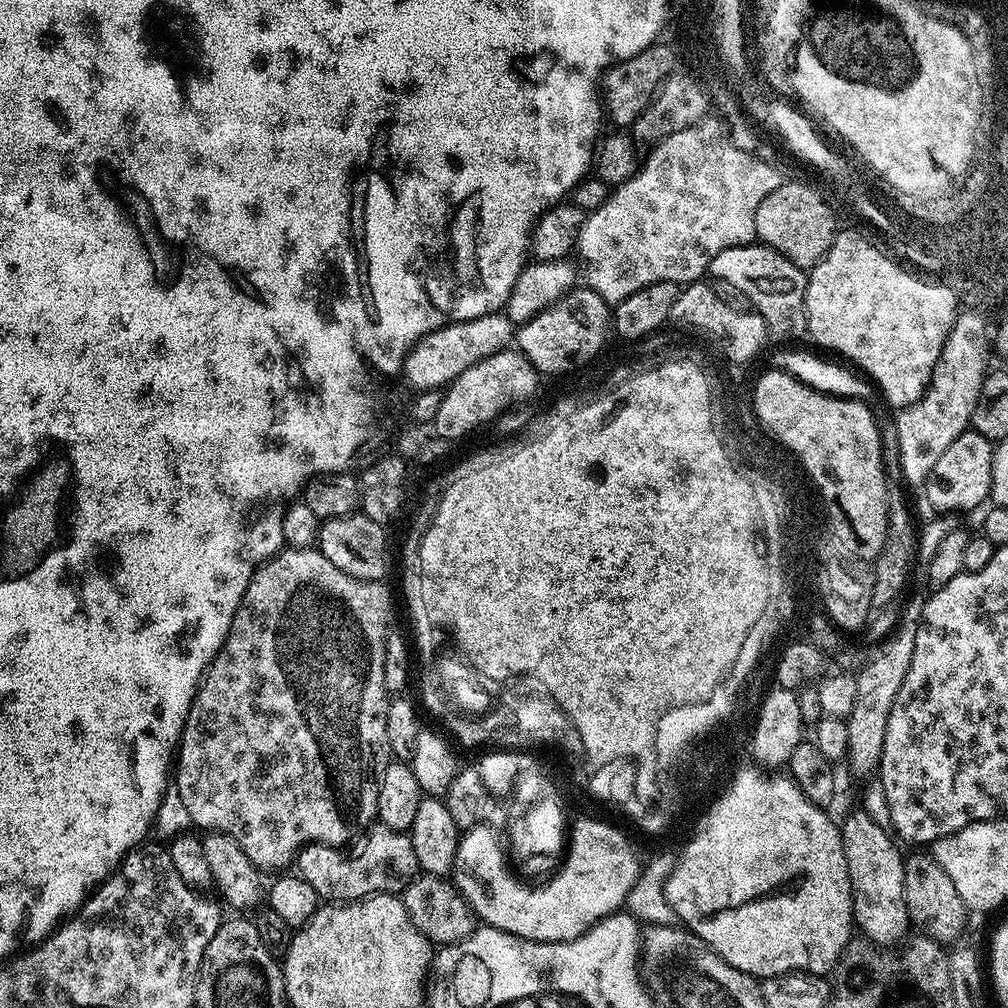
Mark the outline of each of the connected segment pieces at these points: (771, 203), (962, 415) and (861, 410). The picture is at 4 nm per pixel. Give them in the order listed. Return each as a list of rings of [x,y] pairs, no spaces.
[[[783,181],[762,200],[755,218],[756,235],[763,245],[776,250],[798,268],[811,270],[829,250],[838,231],[835,211],[822,202],[805,181]]]
[[[960,312],[955,318],[955,322],[941,348],[941,354],[937,358],[937,363],[933,368],[930,383],[923,397],[912,406],[901,409],[896,422],[896,434],[898,436],[898,454],[900,456],[900,468],[905,480],[910,484],[925,485],[926,479],[936,462],[945,450],[958,439],[964,431],[967,431],[975,404],[979,399],[981,386],[986,375],[984,361],[986,355],[982,353],[982,348],[976,348],[976,327],[981,327],[985,319],[976,312]]]
[[[770,368],[756,378],[760,416],[804,458],[808,470],[818,480],[828,500],[890,500],[882,472],[882,442],[874,416],[867,403],[818,392],[781,369]]]

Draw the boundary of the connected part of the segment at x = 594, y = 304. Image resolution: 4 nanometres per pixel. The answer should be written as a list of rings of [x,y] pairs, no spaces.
[[[576,286],[570,290],[572,300],[563,295],[554,304],[547,306],[548,316],[535,315],[536,324],[521,325],[521,352],[541,375],[560,374],[582,360],[594,357],[602,348],[606,334],[610,332],[610,308],[592,288]]]

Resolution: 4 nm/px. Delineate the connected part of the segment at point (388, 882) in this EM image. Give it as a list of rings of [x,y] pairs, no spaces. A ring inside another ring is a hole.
[[[381,822],[357,837],[344,856],[338,856],[337,847],[325,844],[309,843],[300,851],[304,854],[304,862],[298,866],[299,875],[310,882],[321,899],[332,902],[357,901],[380,893],[401,893],[420,872],[411,837]]]

